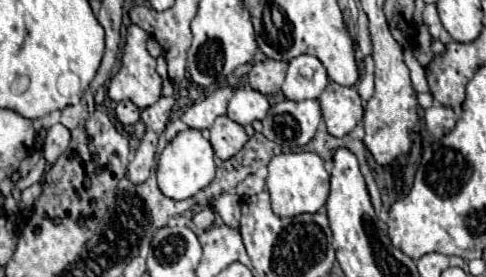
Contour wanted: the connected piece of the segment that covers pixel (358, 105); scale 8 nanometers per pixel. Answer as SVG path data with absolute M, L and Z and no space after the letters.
M330 81L320 95L320 107L326 129L334 137L348 135L364 115L364 105L358 91L354 87L342 87L334 81Z

